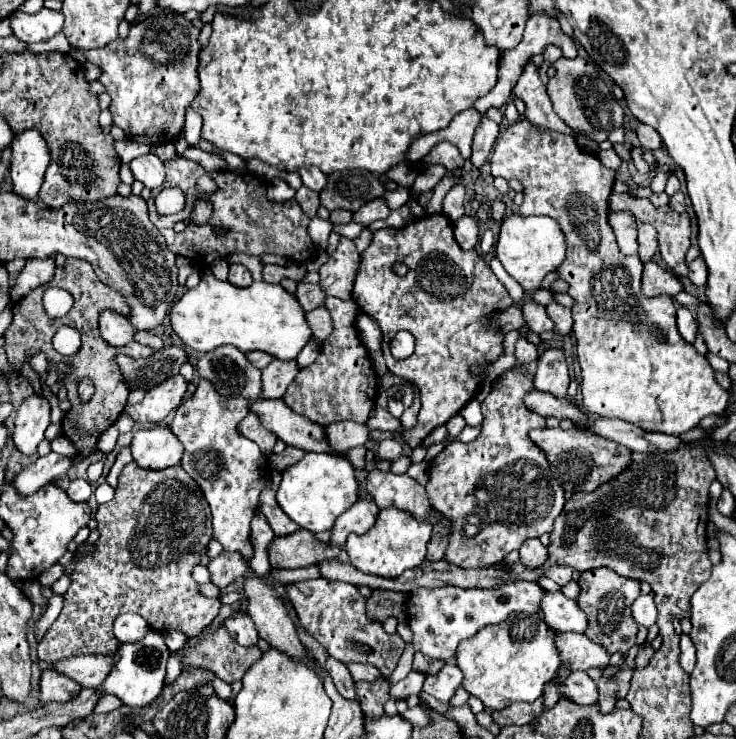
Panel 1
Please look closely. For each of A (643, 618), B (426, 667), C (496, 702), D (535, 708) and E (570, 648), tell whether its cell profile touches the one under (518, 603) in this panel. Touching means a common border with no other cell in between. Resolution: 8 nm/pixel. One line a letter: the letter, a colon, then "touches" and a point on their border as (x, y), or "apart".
A: apart
B: touches (429, 656)
C: touches (491, 624)
D: apart
E: apart

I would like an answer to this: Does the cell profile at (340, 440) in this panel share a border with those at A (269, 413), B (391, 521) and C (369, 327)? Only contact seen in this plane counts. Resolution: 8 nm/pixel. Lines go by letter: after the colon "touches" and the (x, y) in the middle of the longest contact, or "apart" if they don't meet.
A: touches (328, 441)
B: apart
C: apart

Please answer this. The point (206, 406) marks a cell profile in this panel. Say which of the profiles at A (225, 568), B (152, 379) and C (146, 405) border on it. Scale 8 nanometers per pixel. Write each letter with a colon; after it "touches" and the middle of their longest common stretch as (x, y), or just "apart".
A: touches (237, 553)
B: apart
C: touches (180, 403)

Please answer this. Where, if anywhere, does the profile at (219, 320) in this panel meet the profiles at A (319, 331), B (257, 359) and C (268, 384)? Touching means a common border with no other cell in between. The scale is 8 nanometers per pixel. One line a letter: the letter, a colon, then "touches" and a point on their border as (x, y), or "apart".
A: touches (308, 325)
B: touches (261, 351)
C: touches (284, 359)

